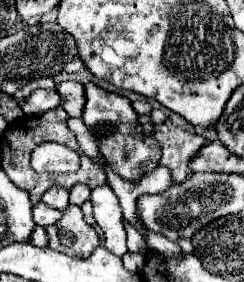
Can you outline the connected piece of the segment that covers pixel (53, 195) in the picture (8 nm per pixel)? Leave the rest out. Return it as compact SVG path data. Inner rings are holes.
M51 187L43 195L43 203L47 203L53 209L65 211L67 205L69 205L69 191L63 189L63 187Z

